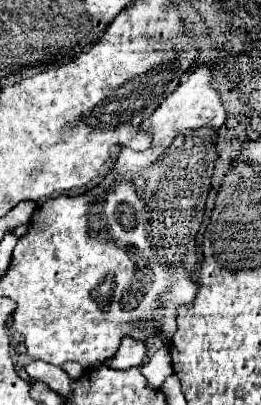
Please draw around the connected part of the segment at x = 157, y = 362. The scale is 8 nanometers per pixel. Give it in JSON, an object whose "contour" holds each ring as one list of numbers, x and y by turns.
{"contour":[[167,346,159,348,159,350,141,366,141,374,143,374,155,388,159,388,159,386,167,380,167,376,173,374,169,348,167,348]]}

